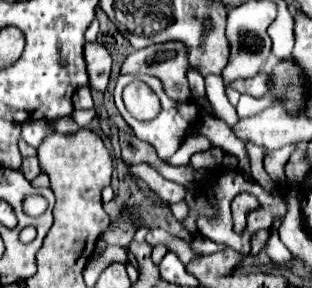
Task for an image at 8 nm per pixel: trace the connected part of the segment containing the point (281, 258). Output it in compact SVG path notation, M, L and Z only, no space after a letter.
M277 217L274 219L272 225L272 234L266 245L266 251L271 261L276 265L284 265L292 258L292 253L287 247L280 241L279 227L283 223L283 218Z

